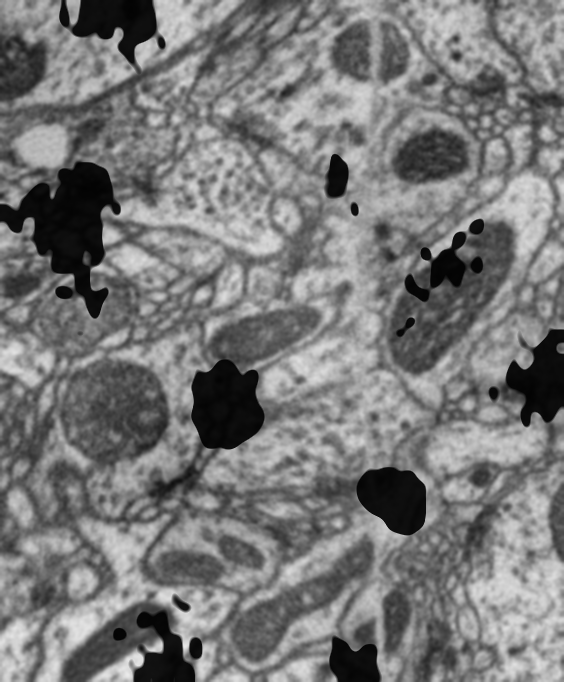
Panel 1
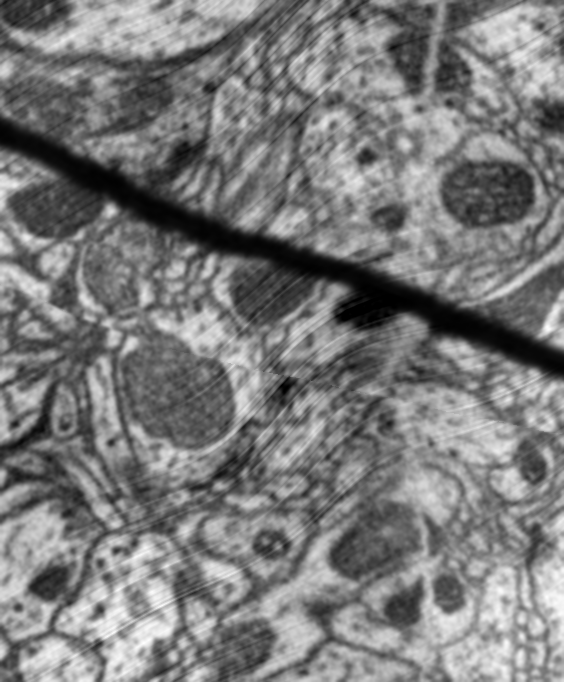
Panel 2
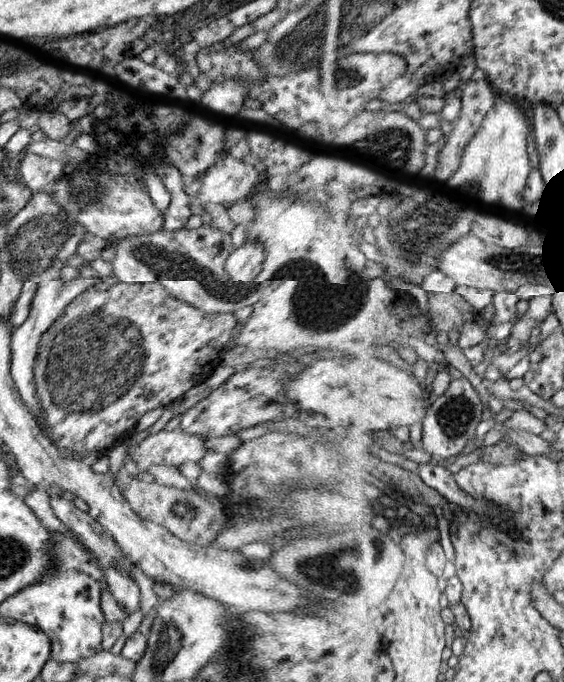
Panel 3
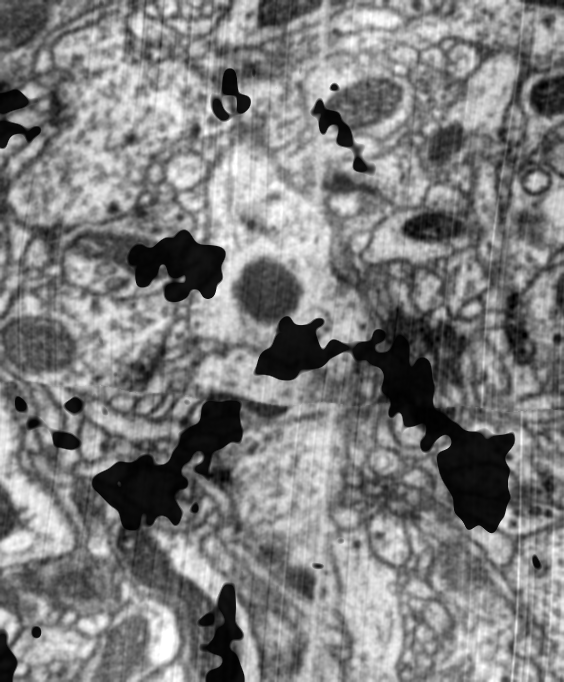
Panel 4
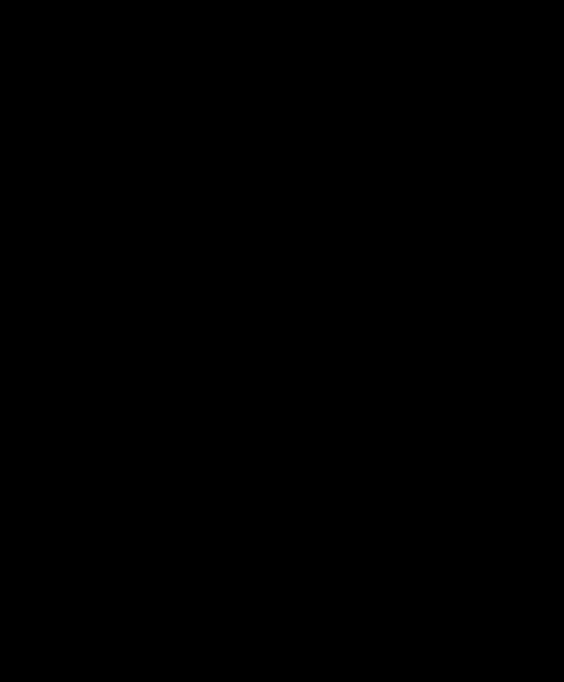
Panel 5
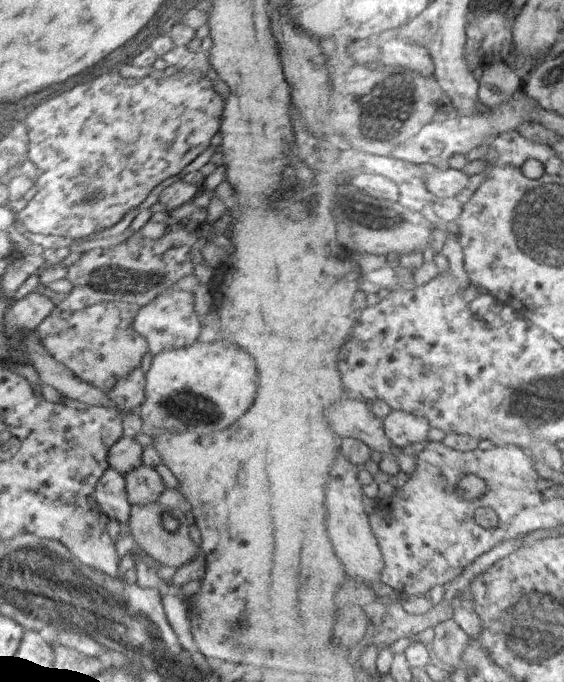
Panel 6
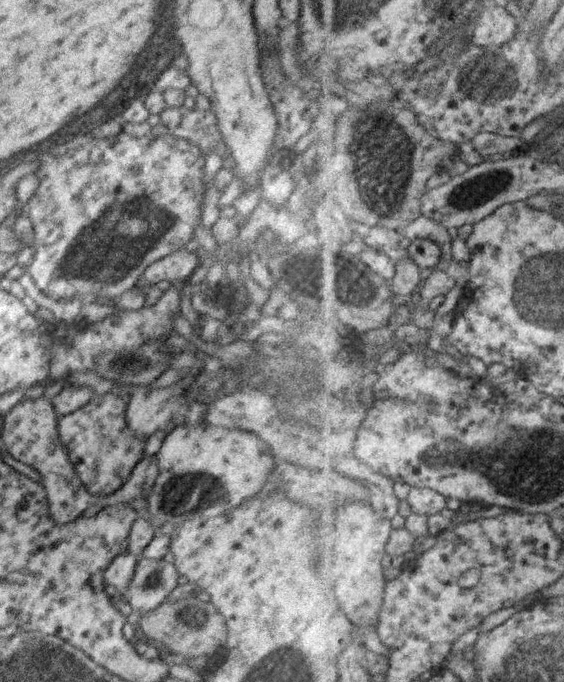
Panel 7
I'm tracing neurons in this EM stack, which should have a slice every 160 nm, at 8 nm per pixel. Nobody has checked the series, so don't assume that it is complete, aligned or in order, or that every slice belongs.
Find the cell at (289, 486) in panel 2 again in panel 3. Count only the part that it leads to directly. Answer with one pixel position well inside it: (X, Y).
(170, 447)

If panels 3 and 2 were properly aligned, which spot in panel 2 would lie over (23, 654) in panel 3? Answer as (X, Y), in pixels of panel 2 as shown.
(71, 670)

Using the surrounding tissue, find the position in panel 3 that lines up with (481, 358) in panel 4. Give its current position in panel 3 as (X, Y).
(552, 375)

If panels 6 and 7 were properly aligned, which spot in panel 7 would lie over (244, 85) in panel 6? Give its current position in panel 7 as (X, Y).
(241, 145)

